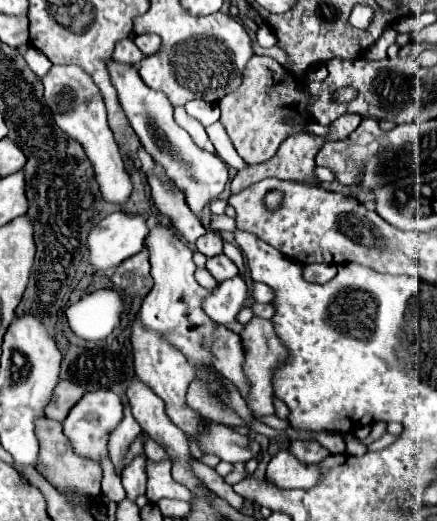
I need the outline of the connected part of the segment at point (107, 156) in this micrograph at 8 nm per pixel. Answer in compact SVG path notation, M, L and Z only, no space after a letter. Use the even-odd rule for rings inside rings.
M54 65L48 77L42 79L42 83L44 83L44 101L52 111L56 125L64 133L68 133L74 141L78 141L84 147L88 159L92 161L96 181L100 185L104 201L124 205L130 199L132 181L130 175L124 171L118 143L114 141L114 135L106 123L104 101L100 97L100 91L92 83L92 79L76 65Z

